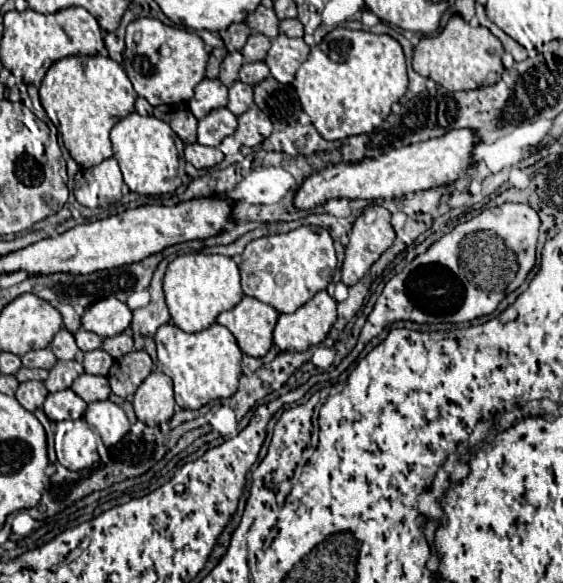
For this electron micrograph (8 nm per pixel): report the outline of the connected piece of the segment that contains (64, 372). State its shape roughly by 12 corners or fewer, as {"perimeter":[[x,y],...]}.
{"perimeter":[[58,360],[44,382],[48,392],[66,390],[84,372],[78,360]]}

